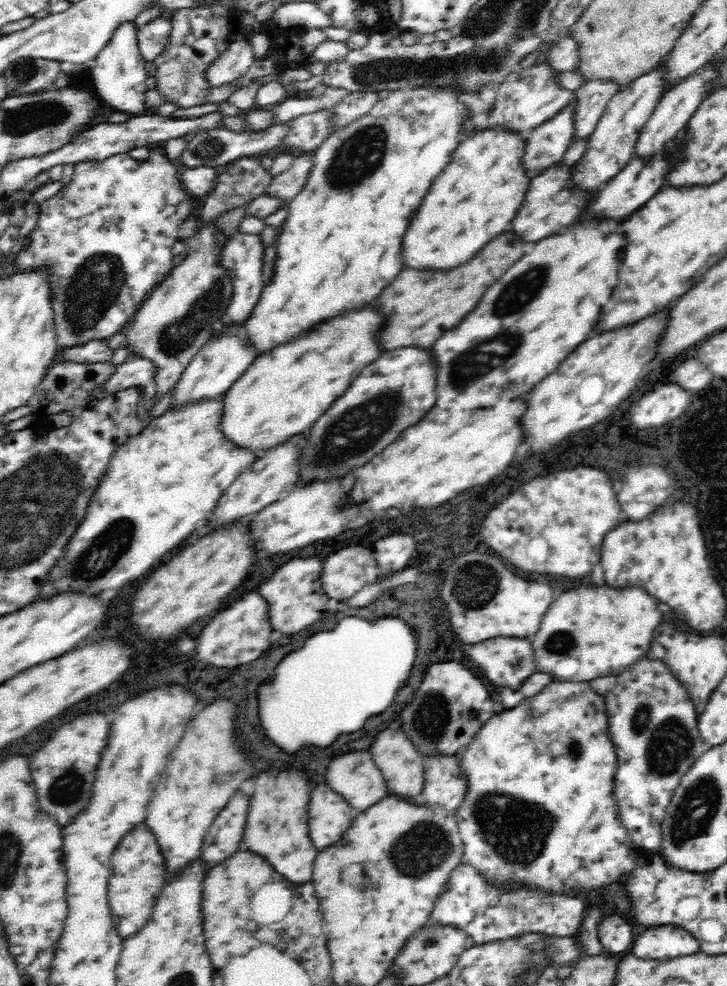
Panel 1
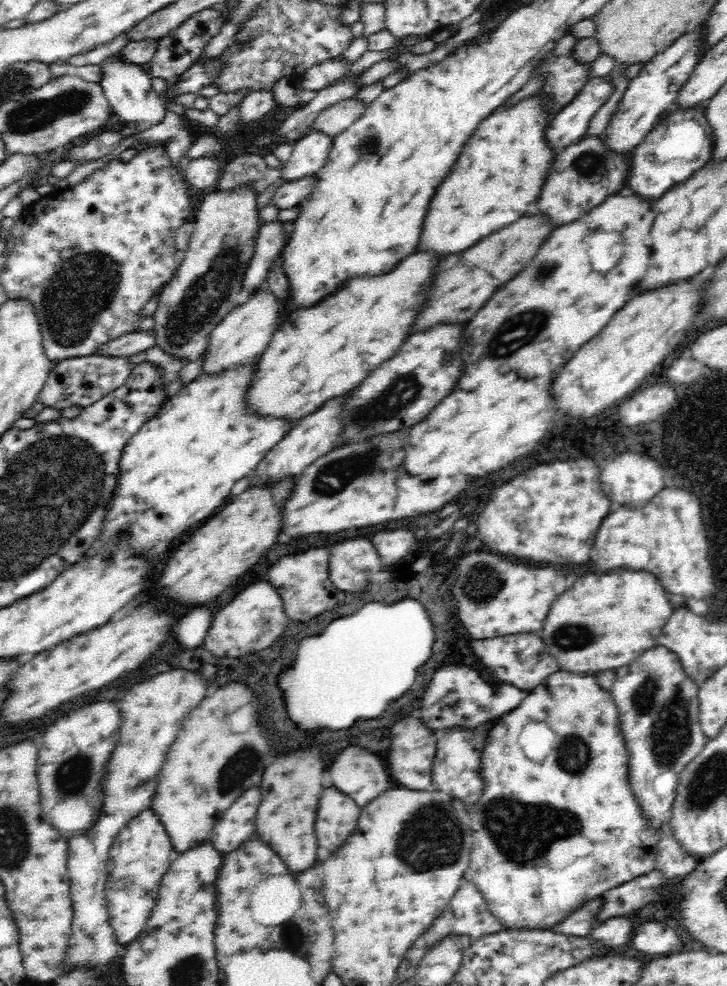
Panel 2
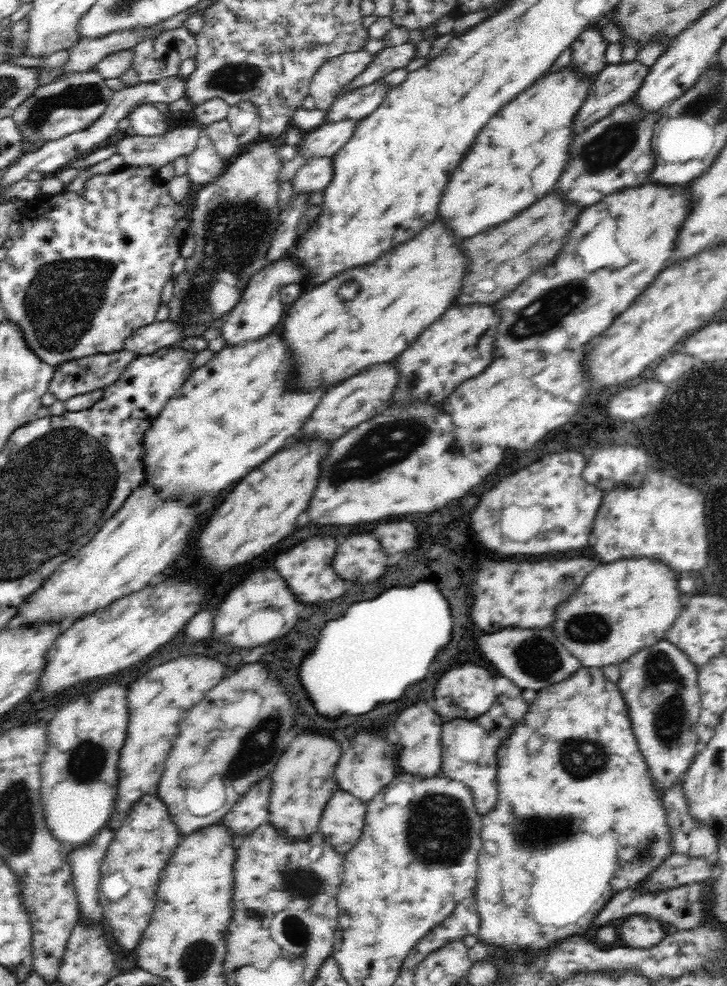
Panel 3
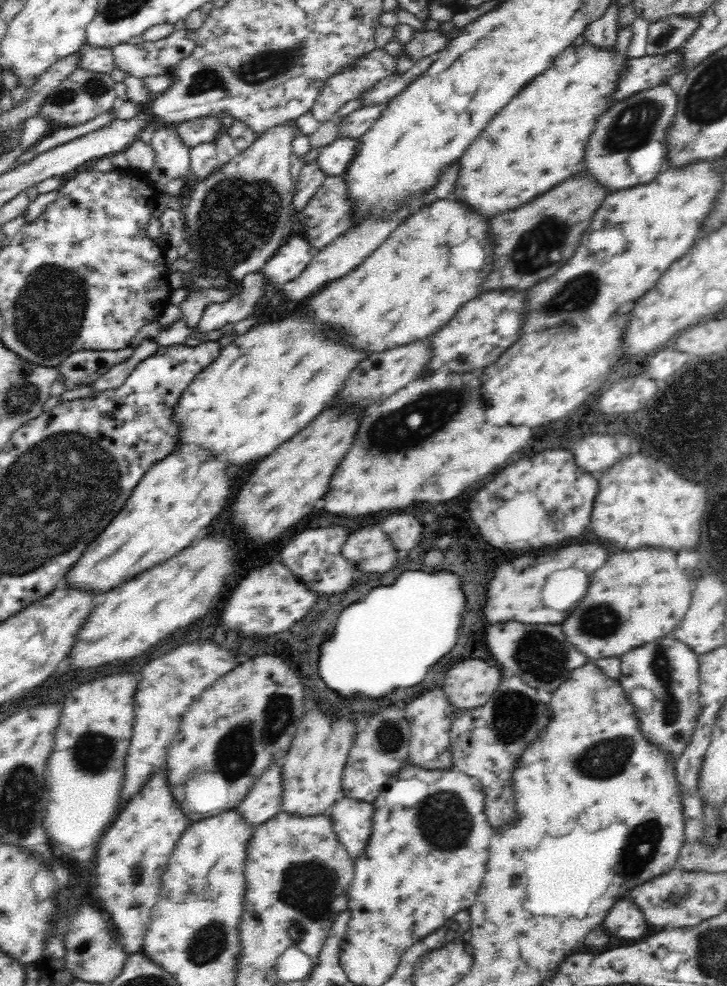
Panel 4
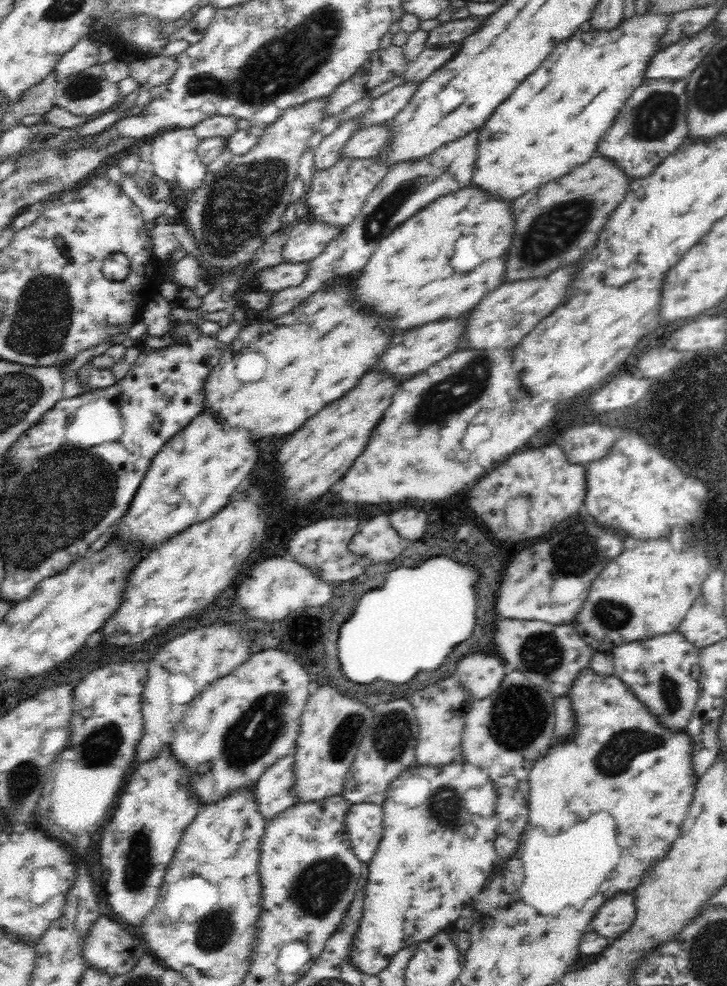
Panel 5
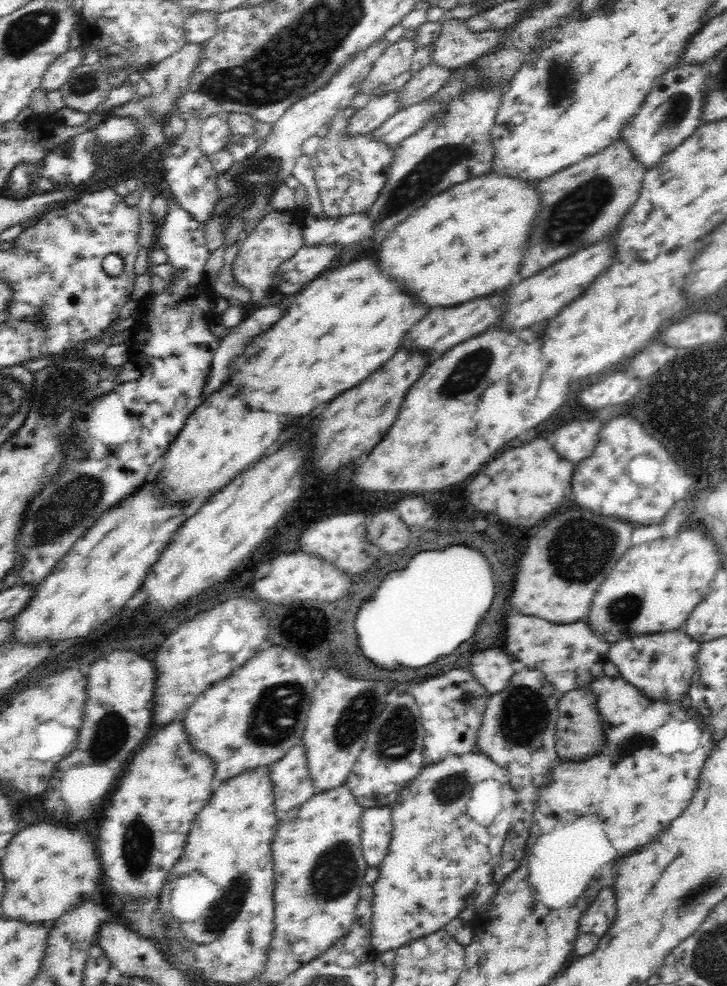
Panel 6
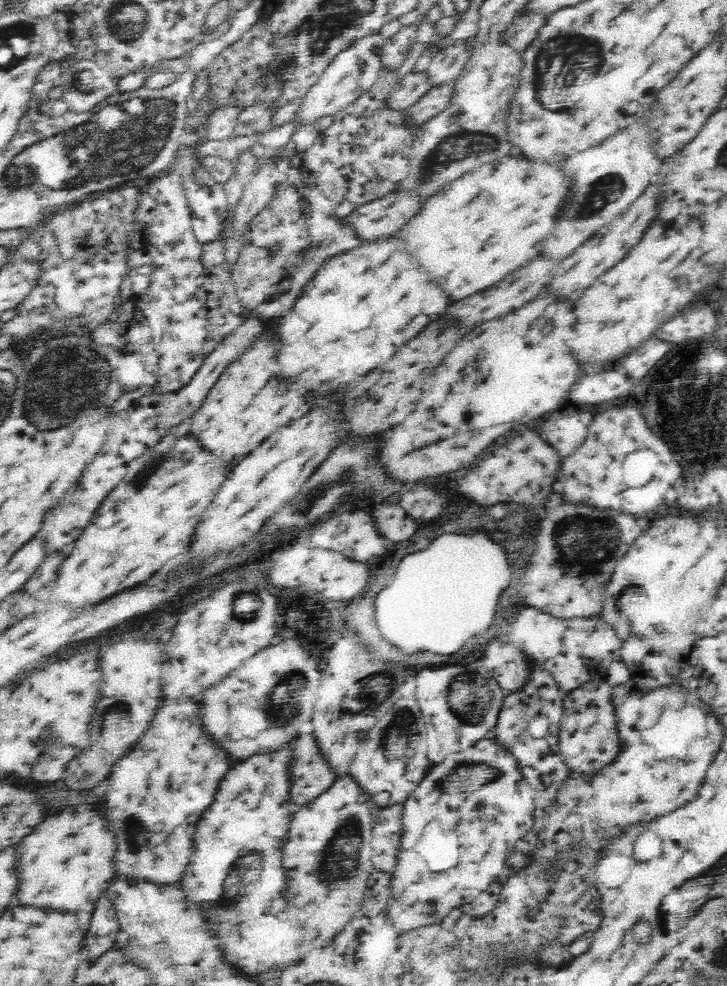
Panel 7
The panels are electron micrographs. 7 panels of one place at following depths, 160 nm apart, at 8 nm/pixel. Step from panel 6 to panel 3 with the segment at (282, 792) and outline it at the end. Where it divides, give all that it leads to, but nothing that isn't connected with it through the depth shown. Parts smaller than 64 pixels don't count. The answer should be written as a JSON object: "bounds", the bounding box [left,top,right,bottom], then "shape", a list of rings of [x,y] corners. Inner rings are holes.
{"bounds":[222,776,272,839],"shape":[[[264,776],[227,812],[222,822],[238,839],[244,838],[258,826],[269,822],[272,777]]]}

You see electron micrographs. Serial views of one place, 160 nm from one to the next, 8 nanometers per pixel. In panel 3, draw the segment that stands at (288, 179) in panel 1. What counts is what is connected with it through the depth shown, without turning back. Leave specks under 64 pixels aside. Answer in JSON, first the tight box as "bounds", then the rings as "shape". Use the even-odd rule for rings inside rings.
{"bounds":[299,118,360,160],"shape":[[[345,118],[317,127],[303,139],[299,153],[308,160],[316,156],[336,155],[354,137],[358,122],[360,119]]]}

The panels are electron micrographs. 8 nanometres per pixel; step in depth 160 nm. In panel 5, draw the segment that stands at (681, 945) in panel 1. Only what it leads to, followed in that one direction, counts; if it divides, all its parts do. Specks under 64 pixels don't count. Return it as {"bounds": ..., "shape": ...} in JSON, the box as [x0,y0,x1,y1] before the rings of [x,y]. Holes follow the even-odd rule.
{"bounds":[590,892,635,939],"shape":[[[630,892],[614,893],[606,899],[591,918],[590,929],[600,936],[615,939],[624,929],[627,929],[635,917],[634,897]]]}

